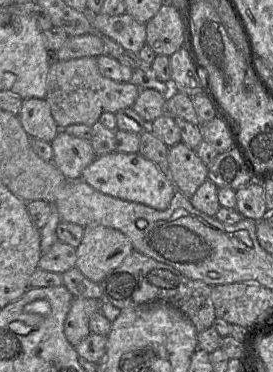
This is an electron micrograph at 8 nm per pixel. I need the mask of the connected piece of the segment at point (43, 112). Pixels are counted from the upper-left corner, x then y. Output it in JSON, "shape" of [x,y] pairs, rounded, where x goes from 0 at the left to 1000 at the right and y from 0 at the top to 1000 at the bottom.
{"shape":[[[84,266],[70,323],[110,371],[187,384],[220,352],[165,266]]]}

